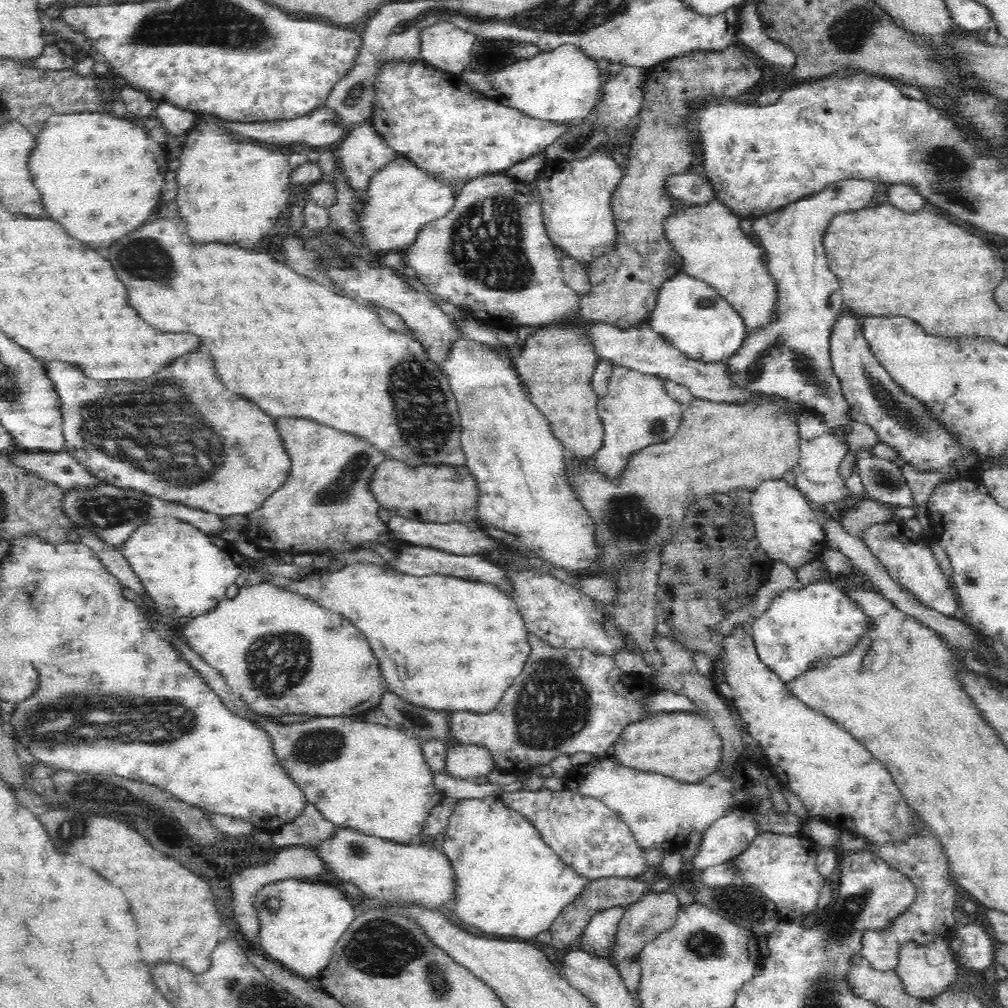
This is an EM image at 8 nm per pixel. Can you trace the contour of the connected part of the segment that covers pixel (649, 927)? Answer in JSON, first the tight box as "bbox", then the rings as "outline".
{"bbox":[612,887,680,963],"outline":[[[671,887],[664,892],[654,892],[648,889],[640,900],[628,905],[619,922],[619,929],[616,934],[616,948],[614,948],[614,956],[612,956],[614,963],[636,957],[648,941],[654,940],[657,936],[660,936],[661,932],[672,928],[680,907],[678,894]]]}

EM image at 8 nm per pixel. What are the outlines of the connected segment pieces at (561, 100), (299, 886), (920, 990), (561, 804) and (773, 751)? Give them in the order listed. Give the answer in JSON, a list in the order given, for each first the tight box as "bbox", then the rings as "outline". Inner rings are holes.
[{"bbox":[462,44,602,126],"outline":[[[569,44],[494,72],[464,72],[462,78],[470,88],[481,92],[486,98],[515,108],[529,118],[548,120],[559,126],[586,118],[599,101],[602,86],[601,71],[596,60]]]},{"bbox":[253,878,357,978],"outline":[[[287,878],[265,884],[256,893],[253,908],[257,914],[257,922],[259,922],[257,935],[260,938],[260,946],[266,951],[266,956],[304,978],[314,978],[320,974],[320,970],[327,968],[333,956],[336,940],[346,932],[349,924],[357,916],[354,913],[354,906],[338,890],[342,892],[343,889],[310,884],[310,882],[304,882],[302,878]]]},{"bbox":[893,938,958,999],"outline":[[[936,938],[930,945],[919,945],[914,942],[906,942],[899,950],[898,964],[893,971],[903,984],[906,994],[923,999],[927,996],[936,996],[944,992],[945,988],[952,987],[957,982],[958,963],[954,961],[953,954],[949,950],[948,940]]]},{"bbox":[498,787,648,881],"outline":[[[544,787],[537,791],[520,789],[516,792],[504,792],[498,797],[512,810],[519,812],[528,822],[532,823],[532,826],[540,833],[542,840],[554,851],[554,854],[559,856],[559,859],[566,866],[569,866],[582,878],[587,878],[590,881],[606,877],[636,879],[642,875],[644,868],[648,866],[642,854],[643,848],[636,842],[630,828],[623,821],[620,821],[613,810],[610,810],[597,798],[576,793],[572,787],[560,792]]]},{"bbox":[711,622,915,843],"outline":[[[744,622],[736,624],[733,630],[721,640],[721,653],[719,659],[714,661],[711,678],[722,698],[735,707],[742,716],[749,734],[755,738],[764,751],[764,756],[772,764],[775,777],[792,790],[802,800],[806,807],[808,817],[821,816],[828,823],[840,830],[852,831],[866,840],[883,843],[886,841],[899,841],[909,837],[915,831],[911,812],[914,811],[900,790],[896,788],[890,772],[880,764],[872,754],[856,740],[840,724],[832,721],[821,712],[792,698],[786,690],[784,681],[770,668],[762,663],[753,634],[749,625]]]}]

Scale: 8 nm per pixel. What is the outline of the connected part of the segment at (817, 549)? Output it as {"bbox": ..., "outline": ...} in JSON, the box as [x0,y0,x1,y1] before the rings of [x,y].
{"bbox":[748,479,825,570],"outline":[[[784,479],[768,480],[750,491],[748,495],[757,546],[772,563],[779,560],[792,570],[797,570],[807,562],[821,559],[825,549],[824,533],[819,520],[821,515],[798,488]]]}

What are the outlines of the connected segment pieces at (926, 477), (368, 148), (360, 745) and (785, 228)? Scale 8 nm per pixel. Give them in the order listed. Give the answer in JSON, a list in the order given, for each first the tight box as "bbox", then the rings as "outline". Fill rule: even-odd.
[{"bbox":[902,462,951,510],"outline":[[[906,462],[902,466],[902,473],[907,478],[908,485],[911,488],[915,506],[919,510],[927,508],[929,496],[932,494],[933,488],[938,484],[951,481],[951,476],[940,471],[920,471],[914,463]]]},{"bbox":[338,119,397,192],"outline":[[[370,119],[346,134],[338,153],[349,185],[361,192],[365,191],[373,172],[397,156],[373,130]]]},{"bbox":[170,635,444,844],"outline":[[[172,635],[171,638],[170,642],[192,667],[200,671],[230,712],[265,731],[274,757],[285,774],[301,790],[306,802],[315,804],[322,817],[334,827],[350,828],[398,844],[406,844],[414,836],[420,836],[424,821],[444,794],[434,786],[418,738],[408,736],[401,729],[370,724],[365,720],[358,722],[347,715],[316,717],[294,724],[262,720],[262,716],[238,700],[240,696],[224,684],[220,672],[192,652],[179,636]]]},{"bbox":[726,180,877,440],"outline":[[[837,180],[812,196],[797,200],[796,203],[781,207],[766,216],[752,219],[754,234],[758,236],[760,245],[765,250],[768,273],[776,283],[774,316],[769,323],[753,328],[740,350],[726,360],[731,386],[735,386],[737,390],[741,388],[760,395],[777,395],[804,406],[816,415],[817,420],[827,428],[829,434],[841,440],[848,440],[846,426],[850,426],[855,420],[852,417],[852,407],[842,391],[840,379],[834,372],[829,351],[833,322],[843,310],[840,305],[843,295],[836,276],[828,268],[823,244],[824,230],[830,225],[832,216],[866,208],[876,192],[876,187],[877,183],[872,180]]]}]

